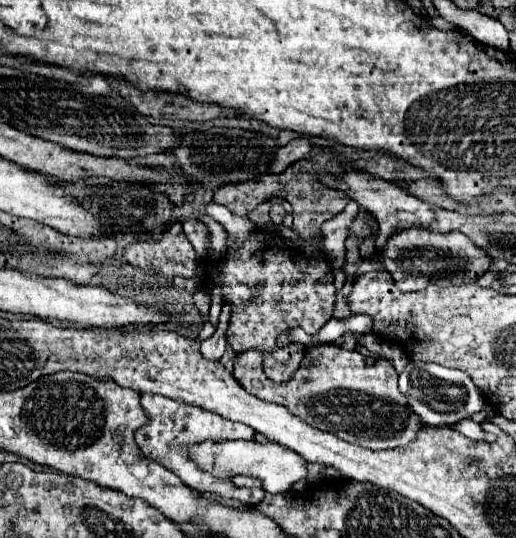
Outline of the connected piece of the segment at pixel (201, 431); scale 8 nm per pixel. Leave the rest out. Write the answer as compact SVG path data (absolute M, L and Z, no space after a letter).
M142 394L140 404L146 412L148 422L142 424L136 430L136 444L146 458L162 464L166 470L174 472L186 486L190 486L198 492L214 494L214 496L220 496L220 498L234 498L234 500L240 500L246 506L256 506L262 500L262 492L258 488L236 486L232 482L232 478L218 480L216 476L198 468L194 464L194 460L188 456L188 452L194 444L202 444L206 440L212 440L212 442L226 442L226 440L236 440L236 438L250 440L250 438L254 438L254 430L250 426L240 424L240 422L230 422L230 420L226 420L226 418L222 418L222 416L210 412L210 410L202 410L198 406L190 406L190 404L170 400L170 398L164 398L164 396Z

